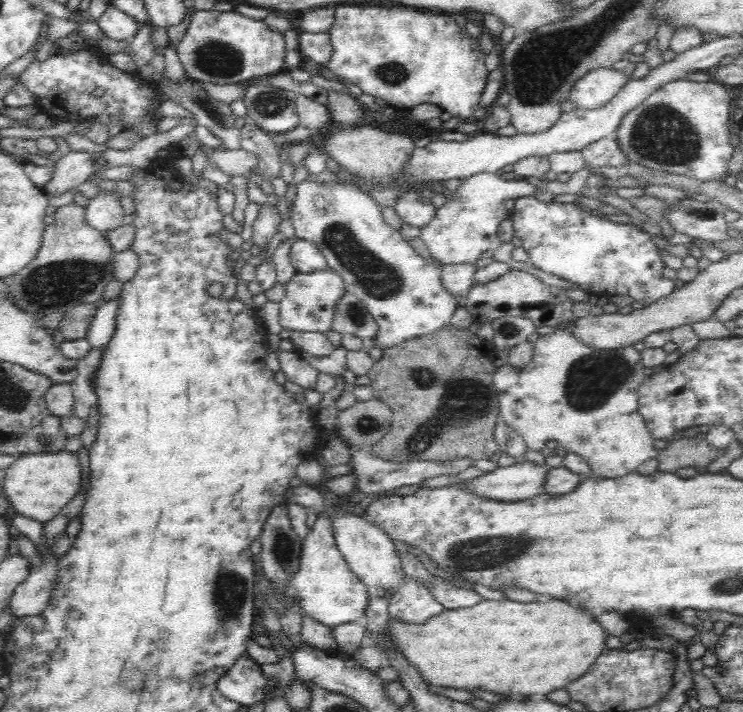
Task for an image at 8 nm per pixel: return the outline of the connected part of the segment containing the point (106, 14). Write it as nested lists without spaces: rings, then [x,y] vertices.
[[[112,5],[103,12],[97,23],[105,36],[115,41],[130,40],[141,25],[132,16]]]

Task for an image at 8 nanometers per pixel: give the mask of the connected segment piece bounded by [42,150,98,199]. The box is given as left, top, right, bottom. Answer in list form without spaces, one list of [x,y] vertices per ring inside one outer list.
[[[71,150],[56,161],[48,184],[42,188],[48,199],[60,196],[86,182],[93,172],[97,156],[87,151]]]

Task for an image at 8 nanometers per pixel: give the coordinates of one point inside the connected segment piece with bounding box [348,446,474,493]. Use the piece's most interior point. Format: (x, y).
(372, 474)

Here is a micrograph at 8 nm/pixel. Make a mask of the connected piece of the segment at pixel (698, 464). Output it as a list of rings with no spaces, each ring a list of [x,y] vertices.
[[[682,437],[669,441],[668,446],[658,451],[656,461],[660,472],[675,473],[680,468],[704,468],[710,465],[716,458],[724,454],[724,451],[712,449],[706,439]]]

